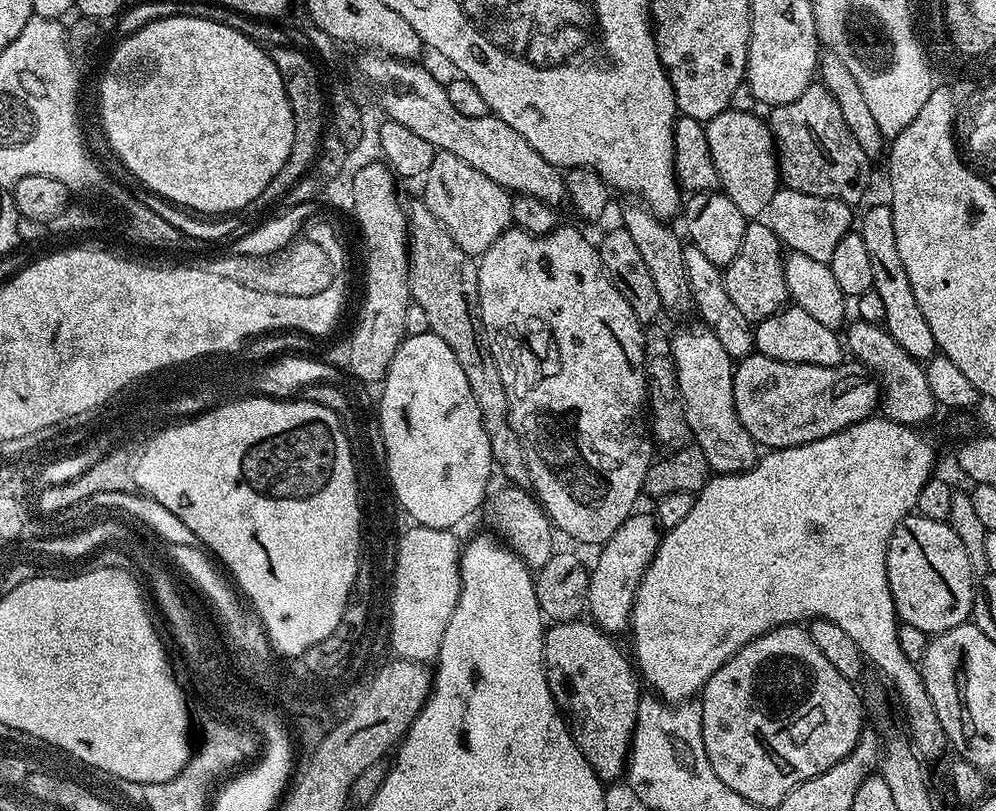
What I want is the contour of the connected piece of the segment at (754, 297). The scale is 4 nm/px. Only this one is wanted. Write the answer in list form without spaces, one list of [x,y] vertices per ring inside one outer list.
[[[750,222],[746,226],[742,246],[734,259],[723,269],[723,274],[726,294],[730,294],[734,306],[738,306],[742,314],[746,314],[749,322],[759,322],[770,318],[789,303],[790,297],[784,269],[785,255],[784,245],[767,223]]]

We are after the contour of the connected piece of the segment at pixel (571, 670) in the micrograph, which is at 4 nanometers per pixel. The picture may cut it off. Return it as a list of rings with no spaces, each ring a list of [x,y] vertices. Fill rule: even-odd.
[[[584,618],[553,623],[544,633],[544,673],[560,711],[570,721],[572,737],[582,750],[586,762],[600,775],[601,781],[616,780],[625,775],[632,735],[636,729],[638,706],[642,699],[641,681],[634,671],[634,664],[627,655],[620,653],[613,637]]]

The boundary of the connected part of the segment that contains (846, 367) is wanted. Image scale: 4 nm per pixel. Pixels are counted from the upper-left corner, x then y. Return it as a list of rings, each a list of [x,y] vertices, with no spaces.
[[[753,351],[752,355],[735,361],[732,369],[734,410],[738,414],[738,422],[746,426],[746,434],[750,434],[750,438],[754,438],[761,449],[775,450],[809,444],[869,419],[882,400],[880,385],[869,369],[856,362],[848,363],[841,362],[835,366],[787,364]]]

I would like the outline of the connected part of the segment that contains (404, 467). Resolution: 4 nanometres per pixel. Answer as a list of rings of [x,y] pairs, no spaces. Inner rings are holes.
[[[431,331],[426,334],[405,335],[390,362],[390,370],[384,376],[380,390],[378,415],[387,456],[387,483],[390,485],[390,492],[395,503],[397,505],[400,503],[408,511],[409,518],[412,519],[409,521],[415,522],[419,527],[455,529],[457,527],[455,524],[459,520],[466,519],[483,502],[484,495],[486,495],[486,500],[489,495],[488,479],[491,478],[492,472],[494,476],[494,465],[490,450],[490,438],[486,438],[486,430],[482,426],[482,414],[478,410],[478,402],[474,402],[474,394],[470,394],[470,382],[466,382],[466,374],[462,374],[462,366],[458,366],[458,358],[454,358],[454,350],[450,350],[450,346],[446,346],[446,342],[442,342],[442,338],[438,338]]]

